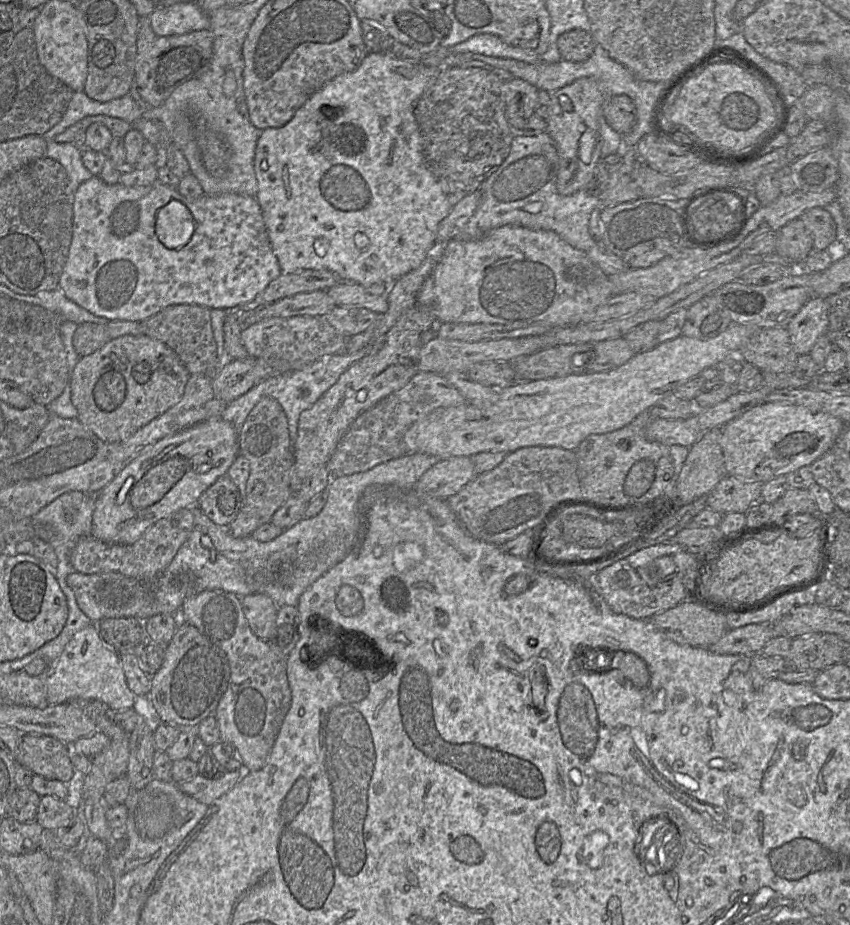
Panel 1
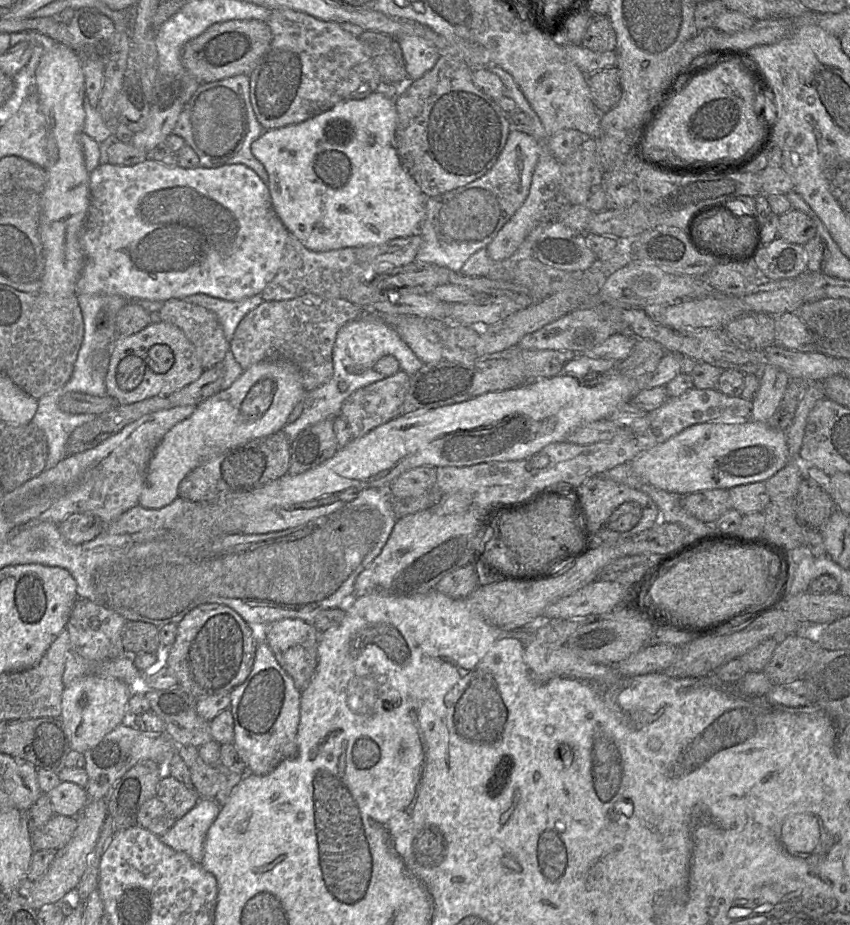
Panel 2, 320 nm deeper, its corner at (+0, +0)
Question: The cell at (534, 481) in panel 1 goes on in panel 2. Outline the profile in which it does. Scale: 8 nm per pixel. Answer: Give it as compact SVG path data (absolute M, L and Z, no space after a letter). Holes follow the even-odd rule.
M472 504L467 511L459 514L439 515L434 509L428 509L398 519L380 554L357 576L353 596L360 597L373 592L413 596L435 589L436 584L447 574L471 563L483 511L483 507Z

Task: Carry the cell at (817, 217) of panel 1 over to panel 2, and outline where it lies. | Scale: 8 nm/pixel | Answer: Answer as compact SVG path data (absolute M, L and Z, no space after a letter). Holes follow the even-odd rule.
M791 209L779 216L778 237L804 246L817 235L817 229L813 220L805 213Z

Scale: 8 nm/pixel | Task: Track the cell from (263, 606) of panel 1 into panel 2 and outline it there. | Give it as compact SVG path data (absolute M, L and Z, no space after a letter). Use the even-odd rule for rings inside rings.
M287 618L264 627L266 642L274 653L278 663L292 678L296 688L302 692L312 679L318 664L318 643L320 633L300 619Z

